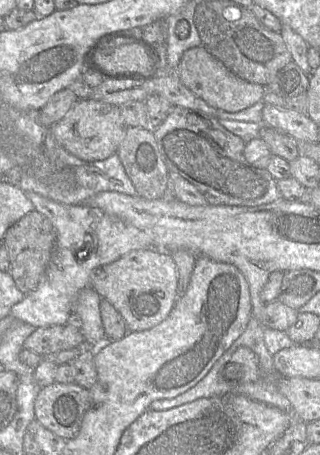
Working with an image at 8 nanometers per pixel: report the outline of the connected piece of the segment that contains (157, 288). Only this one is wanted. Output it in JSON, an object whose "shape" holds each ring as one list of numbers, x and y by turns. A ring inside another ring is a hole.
{"shape":[[133,250,93,271,90,286,120,312,128,332,145,331,165,320,178,299,177,266,170,252]]}

